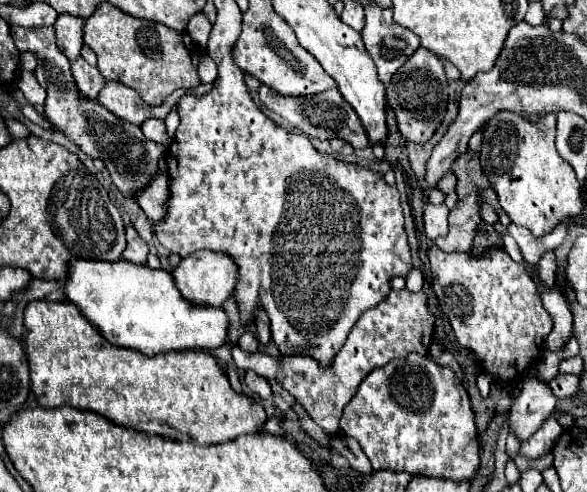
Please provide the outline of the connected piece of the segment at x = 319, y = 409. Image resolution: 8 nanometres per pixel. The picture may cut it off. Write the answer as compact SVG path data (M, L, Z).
M408 289L390 291L390 295L374 309L364 311L364 315L352 327L346 343L336 353L332 365L322 367L312 355L268 355L266 351L248 353L238 345L232 347L234 363L240 371L256 371L264 379L276 379L296 401L308 411L308 415L328 433L338 431L338 423L344 407L356 395L362 379L376 367L384 367L396 357L404 357L410 351L428 355L432 343L436 317L428 307L424 291L410 293Z

